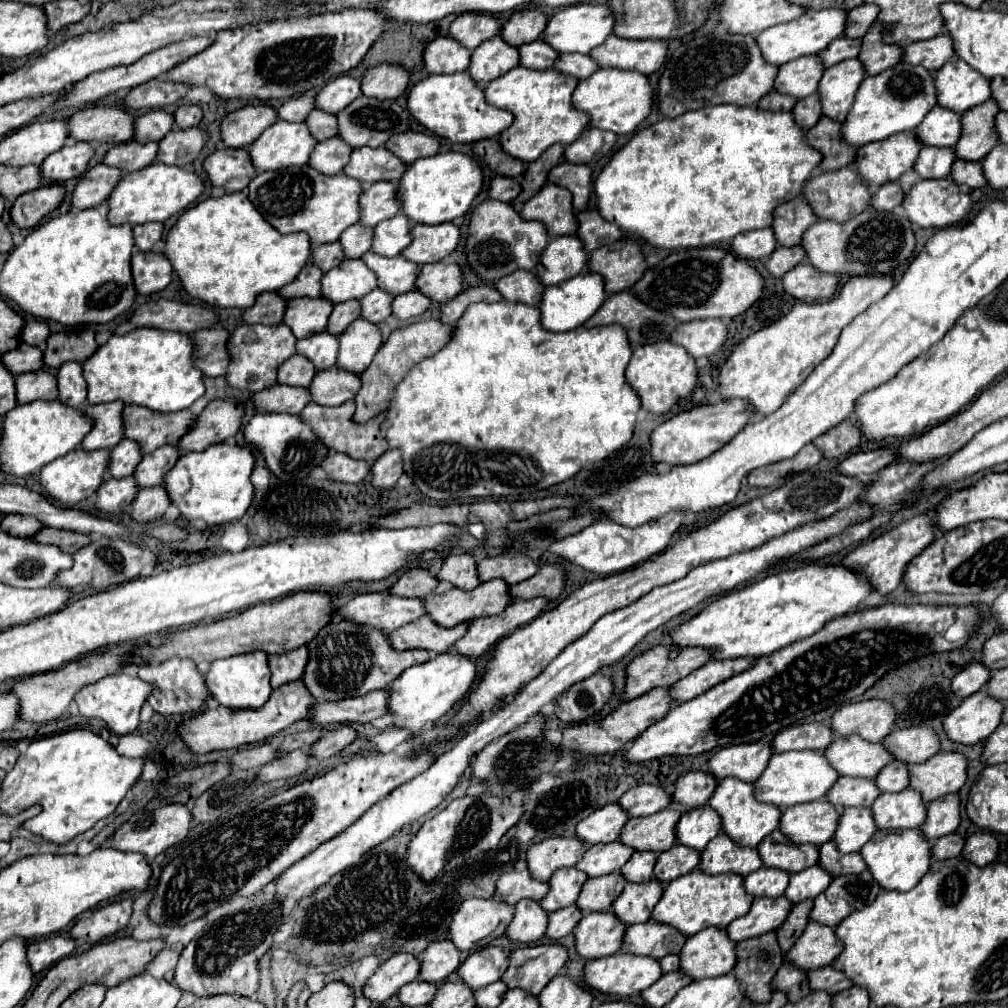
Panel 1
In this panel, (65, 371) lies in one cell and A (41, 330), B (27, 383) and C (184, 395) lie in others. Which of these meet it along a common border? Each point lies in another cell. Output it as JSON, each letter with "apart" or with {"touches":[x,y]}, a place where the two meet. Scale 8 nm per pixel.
{"A":"apart","B":{"touches":[57,386]},"C":{"touches":[85,382]}}

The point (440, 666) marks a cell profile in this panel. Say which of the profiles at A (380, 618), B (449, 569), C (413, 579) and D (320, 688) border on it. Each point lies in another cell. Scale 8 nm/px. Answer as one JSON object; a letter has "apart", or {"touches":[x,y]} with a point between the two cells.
{"A":"apart","B":"apart","C":"apart","D":{"touches":[404,670]}}

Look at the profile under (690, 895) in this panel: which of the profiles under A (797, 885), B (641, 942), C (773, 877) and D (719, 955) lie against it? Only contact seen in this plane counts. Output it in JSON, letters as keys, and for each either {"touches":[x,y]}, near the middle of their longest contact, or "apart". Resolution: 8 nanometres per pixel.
{"A":"apart","B":{"touches":[669,926]},"C":{"touches":[745,889]},"D":{"touches":[704,928]}}

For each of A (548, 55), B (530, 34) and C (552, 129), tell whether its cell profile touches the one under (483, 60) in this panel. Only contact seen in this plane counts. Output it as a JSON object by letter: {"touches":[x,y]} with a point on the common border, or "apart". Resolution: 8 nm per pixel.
{"A":{"touches":[518,55]},"B":{"touches":[507,41]},"C":{"touches":[501,75]}}

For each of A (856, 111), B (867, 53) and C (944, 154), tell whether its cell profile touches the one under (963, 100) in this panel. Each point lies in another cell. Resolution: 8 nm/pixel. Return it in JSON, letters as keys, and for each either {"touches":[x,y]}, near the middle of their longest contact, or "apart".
{"A":{"touches":[935,89]},"B":"apart","C":"apart"}

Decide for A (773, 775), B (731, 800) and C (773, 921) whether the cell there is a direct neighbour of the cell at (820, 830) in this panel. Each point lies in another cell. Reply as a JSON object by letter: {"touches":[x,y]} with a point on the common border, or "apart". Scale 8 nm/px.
{"A":{"touches":[802,803]},"B":{"touches":[779,819]},"C":"apart"}

